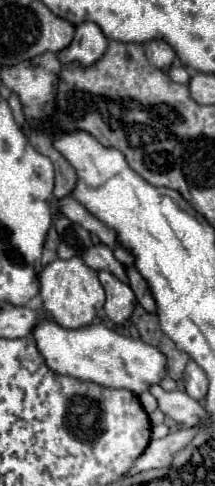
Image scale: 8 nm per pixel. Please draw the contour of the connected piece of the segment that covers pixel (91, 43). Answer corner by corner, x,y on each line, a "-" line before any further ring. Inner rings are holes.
82,22
76,26
70,46
56,52
56,58
62,64
80,62
82,66
90,66
104,54
106,46
108,46
108,40
102,34
102,30
94,22

